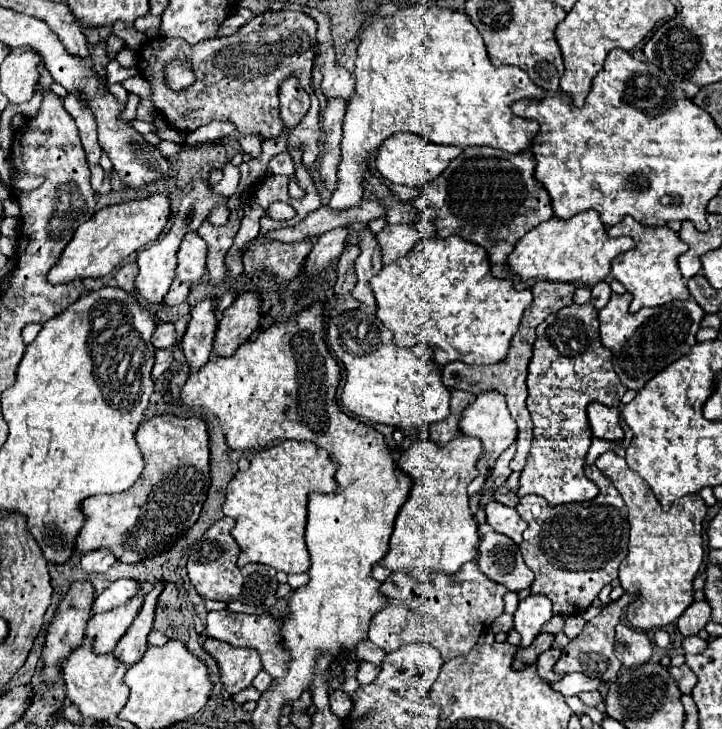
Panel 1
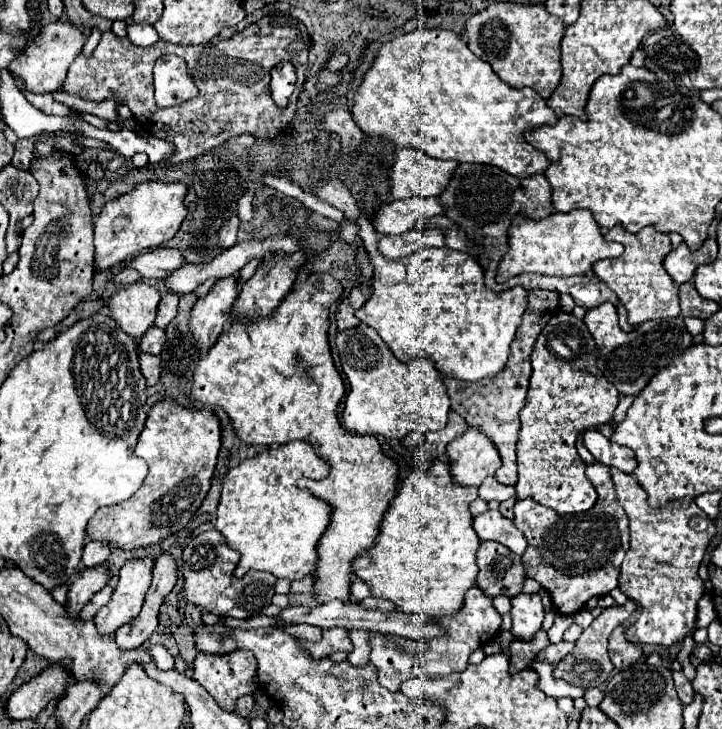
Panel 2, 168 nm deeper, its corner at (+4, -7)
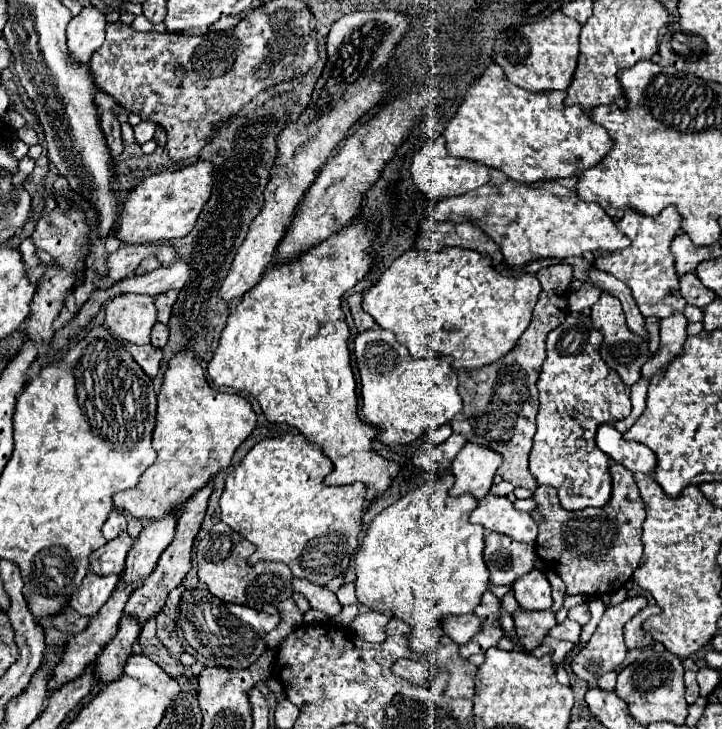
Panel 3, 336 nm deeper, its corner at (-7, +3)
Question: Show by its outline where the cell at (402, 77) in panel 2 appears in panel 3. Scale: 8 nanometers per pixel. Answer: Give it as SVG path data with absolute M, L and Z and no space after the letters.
M492 63L476 85L468 89L464 103L444 131L448 153L500 169L518 183L578 177L606 157L612 149L612 139L584 109L566 107L564 97L564 91L524 91L508 81L500 65Z

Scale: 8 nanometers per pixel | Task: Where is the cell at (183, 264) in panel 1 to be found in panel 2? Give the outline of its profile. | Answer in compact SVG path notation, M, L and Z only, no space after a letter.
M169 247L145 251L129 263L129 267L137 269L145 279L167 279L167 275L181 265L185 265L185 257L181 255L181 251Z

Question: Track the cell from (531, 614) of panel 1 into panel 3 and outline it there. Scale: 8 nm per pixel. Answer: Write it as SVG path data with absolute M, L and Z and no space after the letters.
M538 569L516 579L514 585L512 585L512 591L514 591L514 597L516 597L516 601L522 609L542 611L542 609L552 607L550 583L548 583L546 575Z

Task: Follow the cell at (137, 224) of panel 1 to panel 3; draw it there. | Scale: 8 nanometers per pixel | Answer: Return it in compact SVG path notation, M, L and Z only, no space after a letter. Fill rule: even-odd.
M198 161L176 171L165 170L164 173L144 179L124 201L120 213L120 233L116 235L124 243L160 243L186 237L200 215L212 193L212 163ZM184 173L192 177L192 183L186 183Z

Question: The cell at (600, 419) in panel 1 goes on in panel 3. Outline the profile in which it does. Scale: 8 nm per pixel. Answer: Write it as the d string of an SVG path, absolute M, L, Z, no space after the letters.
M612 425L598 427L596 443L600 451L604 451L612 461L624 465L632 473L652 473L656 469L654 453L640 443L626 441Z

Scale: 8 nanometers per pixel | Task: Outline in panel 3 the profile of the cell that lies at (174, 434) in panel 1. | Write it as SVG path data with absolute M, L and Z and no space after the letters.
M192 351L176 353L158 391L158 415L152 437L158 457L136 487L114 495L114 505L138 519L158 519L180 509L196 489L204 487L220 469L230 465L234 451L254 427L256 413L244 395L210 387L200 359Z

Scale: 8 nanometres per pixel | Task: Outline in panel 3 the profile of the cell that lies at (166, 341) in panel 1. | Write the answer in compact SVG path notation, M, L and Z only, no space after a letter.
M156 323L152 327L152 345L154 347L164 347L168 341L168 327L164 323Z

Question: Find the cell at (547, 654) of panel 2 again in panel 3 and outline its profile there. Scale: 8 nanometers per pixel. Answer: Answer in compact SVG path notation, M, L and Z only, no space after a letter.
M566 619L562 623L556 623L552 629L550 629L550 637L556 637L556 639L566 639L566 641L572 641L572 643L578 643L580 641L580 631L582 627L576 625L576 621L572 619Z

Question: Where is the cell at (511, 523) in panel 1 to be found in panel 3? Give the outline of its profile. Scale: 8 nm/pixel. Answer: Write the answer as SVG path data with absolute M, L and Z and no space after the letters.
M492 493L478 501L478 507L470 513L470 521L522 543L534 543L538 537L538 527L528 513L514 509L506 497Z

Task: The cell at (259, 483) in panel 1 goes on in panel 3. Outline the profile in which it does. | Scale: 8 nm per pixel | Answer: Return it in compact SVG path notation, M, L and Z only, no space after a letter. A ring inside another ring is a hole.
M286 433L272 439L262 439L246 453L240 465L226 477L226 489L220 497L220 519L256 545L256 553L248 557L250 565L258 561L282 561L292 569L294 577L306 579L320 587L326 587L330 579L346 573L362 531L366 485L352 483L348 487L328 487L324 485L324 477L330 471L332 461L320 451L320 447L308 443L302 435ZM328 533L338 533L344 541L312 541Z

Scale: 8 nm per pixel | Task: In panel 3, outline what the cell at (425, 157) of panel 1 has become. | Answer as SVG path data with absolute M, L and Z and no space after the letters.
M442 137L432 139L428 145L424 145L414 155L410 173L412 173L414 183L428 197L432 197L436 201L442 201L442 199L448 199L448 197L456 197L456 195L462 195L462 193L468 193L468 191L478 189L478 187L482 187L482 185L486 185L490 181L490 171L488 171L486 165L476 165L474 161L450 157L448 151L446 151L446 141Z

